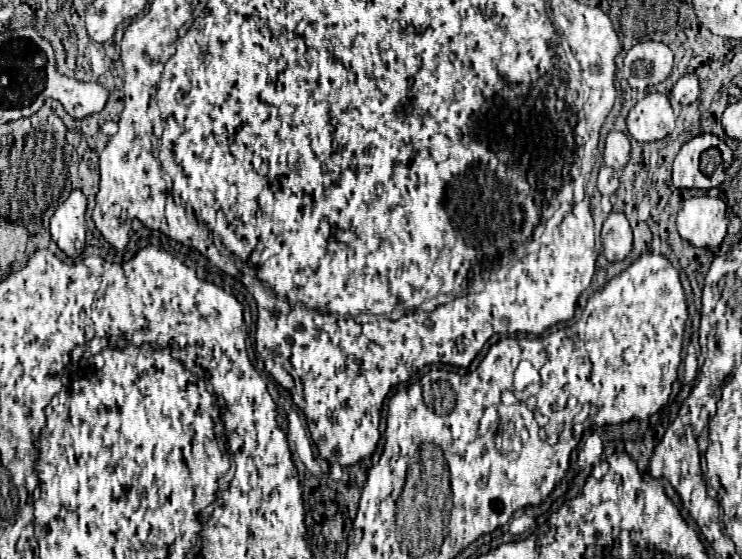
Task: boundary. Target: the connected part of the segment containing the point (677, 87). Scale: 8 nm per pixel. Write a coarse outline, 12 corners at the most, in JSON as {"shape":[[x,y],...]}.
{"shape":[[682,76],[674,84],[672,96],[682,106],[700,96],[698,78]]}

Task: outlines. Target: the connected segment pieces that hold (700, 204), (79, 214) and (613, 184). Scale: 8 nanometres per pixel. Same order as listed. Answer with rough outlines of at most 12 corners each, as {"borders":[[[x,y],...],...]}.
{"borders":[[[688,198],[678,234],[700,248],[726,236],[720,198]],[[80,190],[58,206],[52,240],[76,258],[84,250],[86,196]],[[600,168],[598,190],[612,196],[618,188],[618,174]]]}

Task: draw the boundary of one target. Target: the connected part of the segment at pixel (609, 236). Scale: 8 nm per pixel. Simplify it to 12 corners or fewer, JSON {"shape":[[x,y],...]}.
{"shape":[[622,212],[602,226],[602,252],[620,262],[632,250],[632,230]]}

